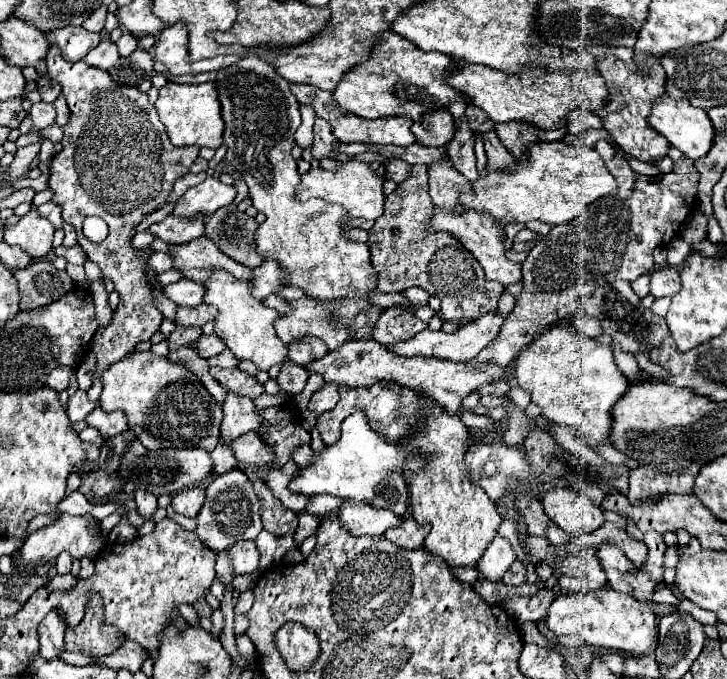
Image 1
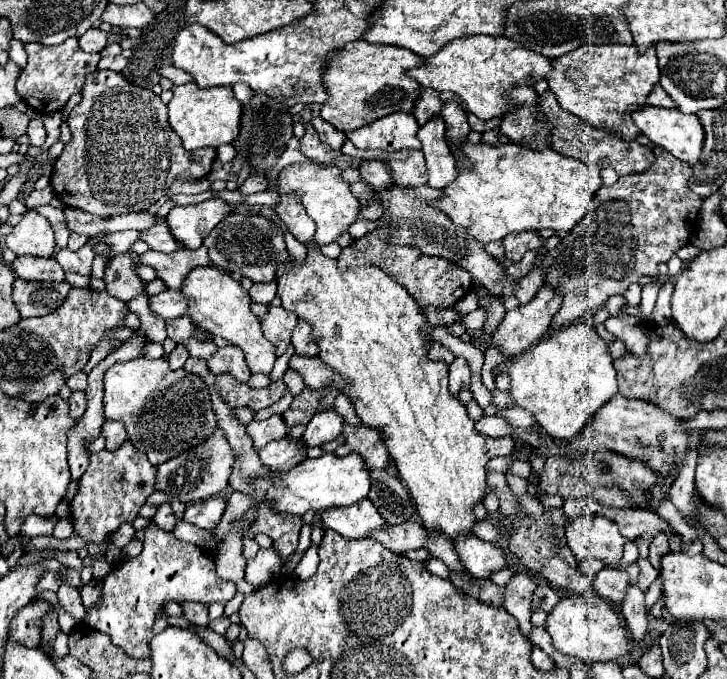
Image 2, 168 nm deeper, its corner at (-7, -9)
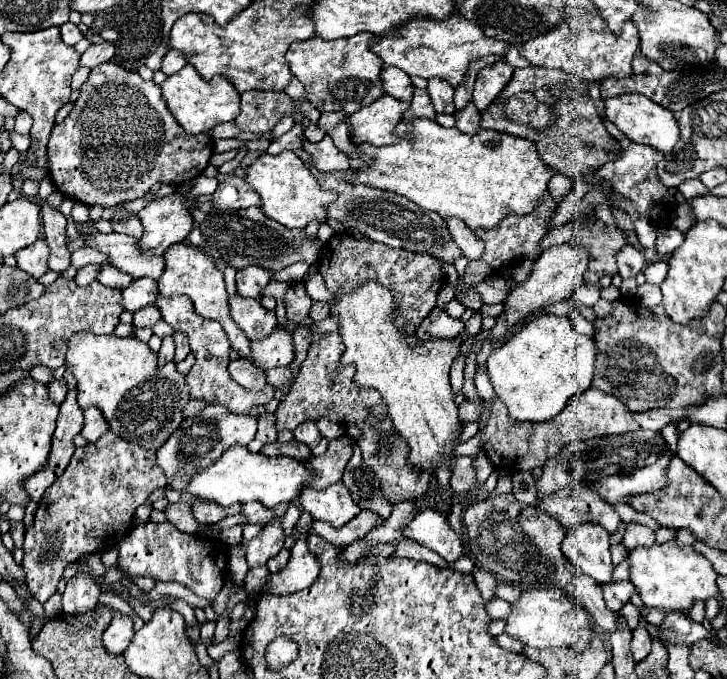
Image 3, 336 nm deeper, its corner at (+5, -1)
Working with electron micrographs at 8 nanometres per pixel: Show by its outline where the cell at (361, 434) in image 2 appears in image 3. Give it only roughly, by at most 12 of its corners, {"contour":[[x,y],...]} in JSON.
{"contour":[[352,439],[330,441],[328,451],[310,457],[316,469],[314,489],[326,489],[342,479],[352,457]]}

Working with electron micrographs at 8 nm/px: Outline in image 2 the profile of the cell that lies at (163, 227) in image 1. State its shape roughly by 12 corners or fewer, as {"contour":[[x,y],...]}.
{"contour":[[158,223],[140,233],[154,251],[178,251],[182,245],[172,239],[168,227]]}

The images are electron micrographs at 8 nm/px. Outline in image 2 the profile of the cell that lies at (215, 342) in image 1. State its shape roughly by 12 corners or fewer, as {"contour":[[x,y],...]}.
{"contour":[[226,345],[218,349],[208,369],[232,373],[240,383],[246,383],[250,369],[244,353]]}

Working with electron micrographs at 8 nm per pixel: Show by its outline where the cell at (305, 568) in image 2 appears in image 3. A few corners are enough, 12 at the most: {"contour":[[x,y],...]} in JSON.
{"contour":[[360,511],[344,527],[316,521],[310,533],[332,545],[350,545],[380,525],[372,511]]}

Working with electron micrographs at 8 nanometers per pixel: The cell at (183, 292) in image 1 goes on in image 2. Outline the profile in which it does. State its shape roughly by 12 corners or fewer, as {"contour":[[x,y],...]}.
{"contour":[[166,289],[150,297],[150,309],[164,319],[188,313],[184,293]]}

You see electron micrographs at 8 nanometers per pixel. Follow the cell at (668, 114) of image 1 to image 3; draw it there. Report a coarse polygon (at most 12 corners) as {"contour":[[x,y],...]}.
{"contour":[[644,95],[604,101],[606,119],[632,143],[670,153],[674,115]]}

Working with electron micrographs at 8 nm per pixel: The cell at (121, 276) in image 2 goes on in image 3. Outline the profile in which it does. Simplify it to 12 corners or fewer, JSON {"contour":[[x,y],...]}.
{"contour":[[96,265],[76,271],[76,285],[88,285],[96,279]]}

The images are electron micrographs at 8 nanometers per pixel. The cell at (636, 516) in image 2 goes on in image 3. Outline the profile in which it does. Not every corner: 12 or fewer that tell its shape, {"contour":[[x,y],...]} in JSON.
{"contour":[[590,489],[538,499],[564,529],[596,523],[614,533],[618,513]]}

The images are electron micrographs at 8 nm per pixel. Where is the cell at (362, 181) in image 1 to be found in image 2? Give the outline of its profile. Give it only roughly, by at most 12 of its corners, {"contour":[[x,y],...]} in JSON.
{"contour":[[294,163],[280,193],[300,195],[316,243],[334,243],[362,203],[336,165]]}

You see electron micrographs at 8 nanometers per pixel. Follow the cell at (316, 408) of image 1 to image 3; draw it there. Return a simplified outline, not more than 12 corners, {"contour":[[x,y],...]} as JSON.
{"contour":[[312,419],[294,431],[294,439],[316,447],[322,439]]}

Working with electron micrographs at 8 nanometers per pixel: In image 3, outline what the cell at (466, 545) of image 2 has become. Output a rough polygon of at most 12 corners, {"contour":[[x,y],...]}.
{"contour":[[434,509],[418,513],[402,535],[450,563],[462,539]]}

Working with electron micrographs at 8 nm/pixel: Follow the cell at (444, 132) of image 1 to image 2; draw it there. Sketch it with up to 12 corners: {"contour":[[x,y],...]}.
{"contour":[[424,89],[414,117],[420,125],[428,123],[444,107],[438,91]]}

